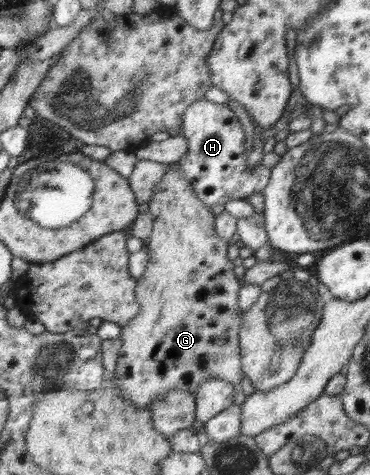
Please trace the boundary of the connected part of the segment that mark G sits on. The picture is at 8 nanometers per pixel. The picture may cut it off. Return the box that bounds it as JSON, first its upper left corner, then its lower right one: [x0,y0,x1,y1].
[115,163,245,410]

